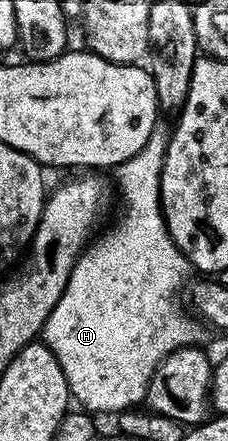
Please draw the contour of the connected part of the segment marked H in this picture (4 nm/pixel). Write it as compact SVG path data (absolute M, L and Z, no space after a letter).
M157 123L151 130L151 136L147 138L147 146L143 146L143 150L139 150L139 154L127 158L127 162L117 165L115 169L115 175L117 175L115 192L119 197L119 204L121 200L121 217L118 218L117 224L111 225L101 237L98 235L82 252L81 257L77 259L75 266L71 270L71 278L67 278L67 286L63 290L55 310L51 310L51 314L45 323L43 343L49 347L51 354L55 354L55 358L63 370L63 378L67 378L70 397L76 403L78 400L81 403L78 405L90 414L98 414L97 412L120 414L134 406L140 405L144 401L145 392L149 388L151 378L155 374L155 370L163 362L163 358L167 358L167 354L171 354L180 348L192 348L200 345L202 343L201 339L204 338L205 331L207 331L206 325L196 315L190 314L188 311L185 313L181 309L180 302L177 301L177 291L184 286L185 279L188 278L189 272L191 273L191 265L189 259L179 250L179 246L175 246L175 242L167 230L165 219L161 213L161 171L163 170L165 151L169 145L170 135L170 129L168 127L164 128L164 123Z

